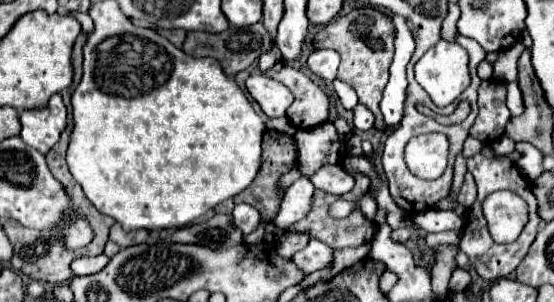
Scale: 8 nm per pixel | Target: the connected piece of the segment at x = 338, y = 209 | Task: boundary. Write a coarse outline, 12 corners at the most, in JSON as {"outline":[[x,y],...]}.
{"outline":[[337,200],[331,206],[331,216],[345,218],[355,204]]}

